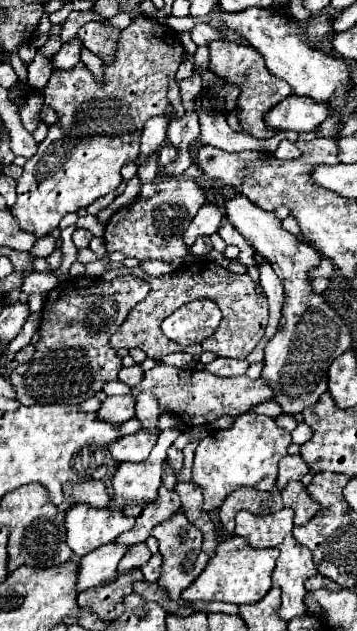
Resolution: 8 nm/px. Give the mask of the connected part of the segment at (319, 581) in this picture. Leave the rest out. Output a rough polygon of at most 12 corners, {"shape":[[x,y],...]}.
{"shape":[[321,574],[309,578],[305,584],[307,592],[319,588],[341,590],[339,584],[331,582]]}

